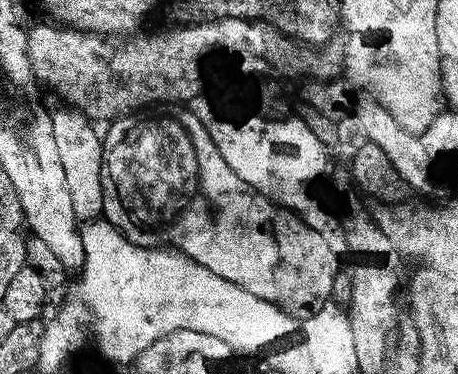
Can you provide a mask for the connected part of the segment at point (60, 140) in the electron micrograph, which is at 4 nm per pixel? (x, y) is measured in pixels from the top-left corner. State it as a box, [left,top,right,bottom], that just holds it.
[51,108,102,219]

